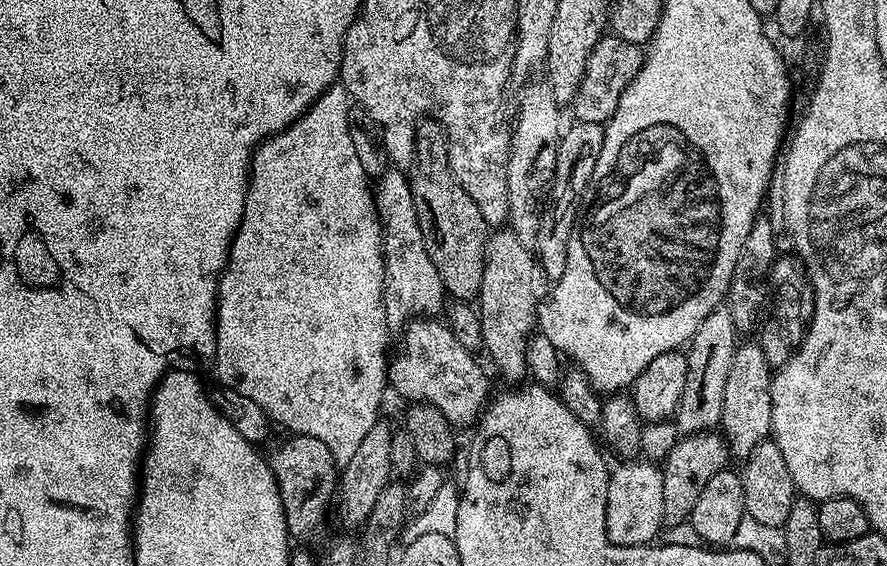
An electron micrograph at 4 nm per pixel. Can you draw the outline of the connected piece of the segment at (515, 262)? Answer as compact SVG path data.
M511 227L495 229L488 237L478 311L482 322L483 351L492 355L493 362L508 380L523 381L529 375L526 346L539 313L538 278L540 280L538 262L529 245L524 244Z

